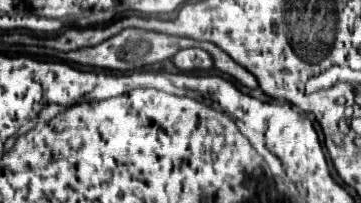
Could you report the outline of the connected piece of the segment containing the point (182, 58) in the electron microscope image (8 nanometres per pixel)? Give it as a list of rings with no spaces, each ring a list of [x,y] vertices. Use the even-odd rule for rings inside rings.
[[[187,48],[175,54],[173,58],[175,66],[183,72],[193,72],[193,70],[211,70],[213,68],[213,58],[209,52],[201,48]]]

